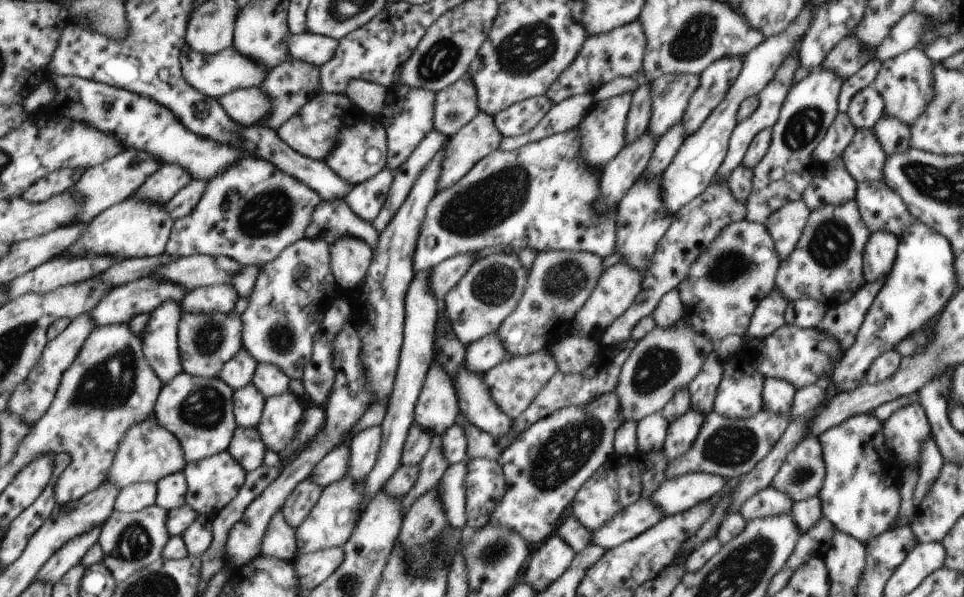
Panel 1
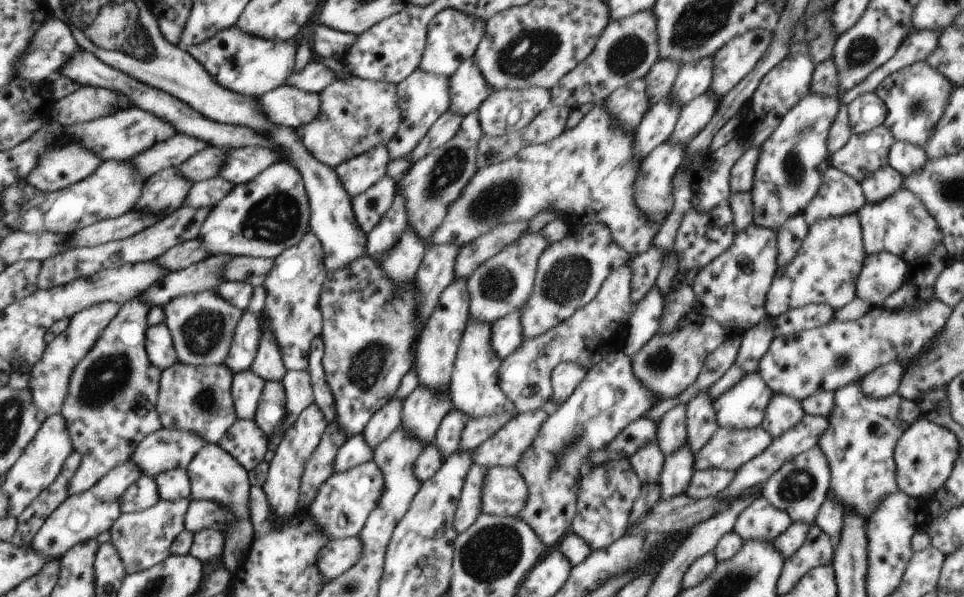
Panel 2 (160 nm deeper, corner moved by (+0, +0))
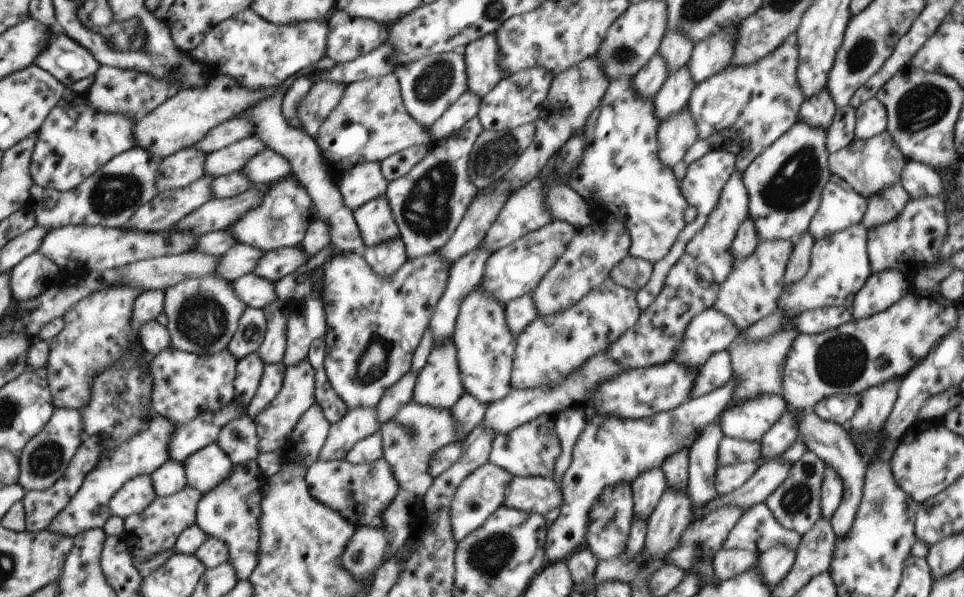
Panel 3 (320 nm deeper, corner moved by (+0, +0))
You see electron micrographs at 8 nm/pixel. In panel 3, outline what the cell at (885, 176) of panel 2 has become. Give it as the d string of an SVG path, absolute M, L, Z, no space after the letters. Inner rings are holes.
M901 184L885 188L879 195L868 198L867 211L861 223L868 232L894 220L904 210L909 198Z

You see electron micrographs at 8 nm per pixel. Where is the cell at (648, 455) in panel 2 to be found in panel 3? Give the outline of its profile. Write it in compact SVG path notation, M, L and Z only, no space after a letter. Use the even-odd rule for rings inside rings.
M652 469L642 473L632 482L633 512L635 518L647 524L649 516L660 502L662 494L667 490L663 470Z

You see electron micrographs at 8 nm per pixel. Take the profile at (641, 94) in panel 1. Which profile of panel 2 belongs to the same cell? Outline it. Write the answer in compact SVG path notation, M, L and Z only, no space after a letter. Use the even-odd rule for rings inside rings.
M658 59L648 71L644 80L647 84L649 108L671 92L682 64L672 59Z

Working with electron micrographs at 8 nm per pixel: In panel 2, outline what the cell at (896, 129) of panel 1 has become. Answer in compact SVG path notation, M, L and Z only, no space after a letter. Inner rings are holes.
M895 140L890 147L888 160L889 165L904 178L919 173L930 158L923 148Z

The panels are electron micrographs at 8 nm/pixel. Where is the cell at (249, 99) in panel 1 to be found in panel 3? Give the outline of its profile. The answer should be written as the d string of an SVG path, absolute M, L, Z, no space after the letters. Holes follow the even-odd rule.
M320 81L311 86L307 97L301 102L298 116L306 133L312 138L337 107L339 100L342 100L346 86L348 85L338 81Z

